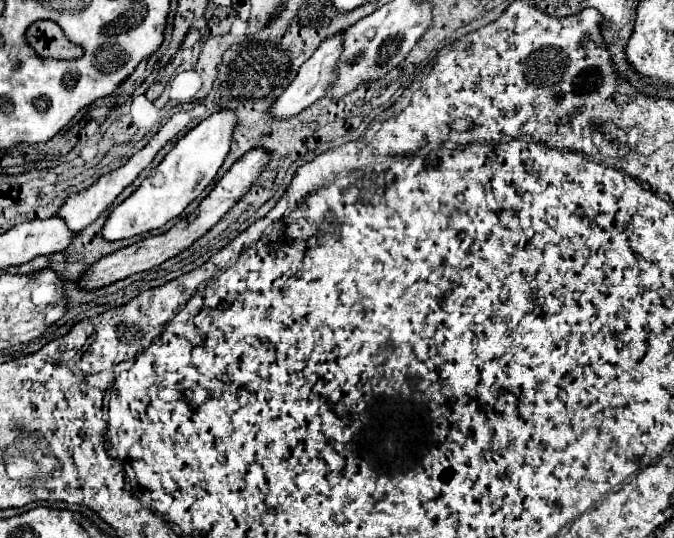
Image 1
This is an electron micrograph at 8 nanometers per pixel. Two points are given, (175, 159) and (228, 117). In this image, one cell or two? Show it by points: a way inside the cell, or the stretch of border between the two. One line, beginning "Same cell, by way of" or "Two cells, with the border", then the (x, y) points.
Same cell, by way of (204, 148)

